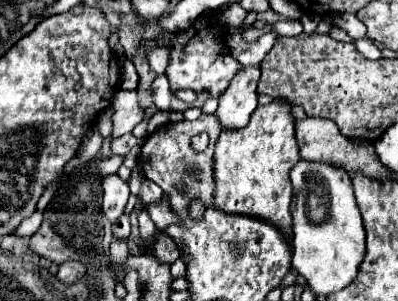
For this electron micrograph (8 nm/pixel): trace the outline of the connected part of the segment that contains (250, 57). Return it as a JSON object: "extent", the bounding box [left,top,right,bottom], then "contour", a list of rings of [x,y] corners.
{"extent":[226,29,278,66],"contour":[[[237,29],[226,39],[226,44],[232,50],[232,56],[244,64],[244,66],[260,66],[264,60],[264,54],[274,46],[278,34],[276,32],[266,32],[262,34],[256,42],[246,42],[241,30]]]}

